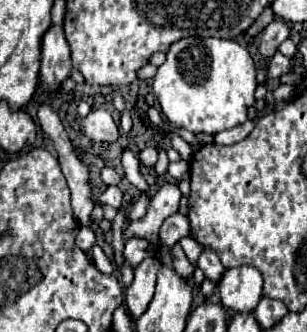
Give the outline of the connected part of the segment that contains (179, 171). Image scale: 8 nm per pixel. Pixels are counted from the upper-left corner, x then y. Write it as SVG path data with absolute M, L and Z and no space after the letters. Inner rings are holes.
M180 160L171 162L168 166L168 173L177 181L180 182L189 172L189 162Z

